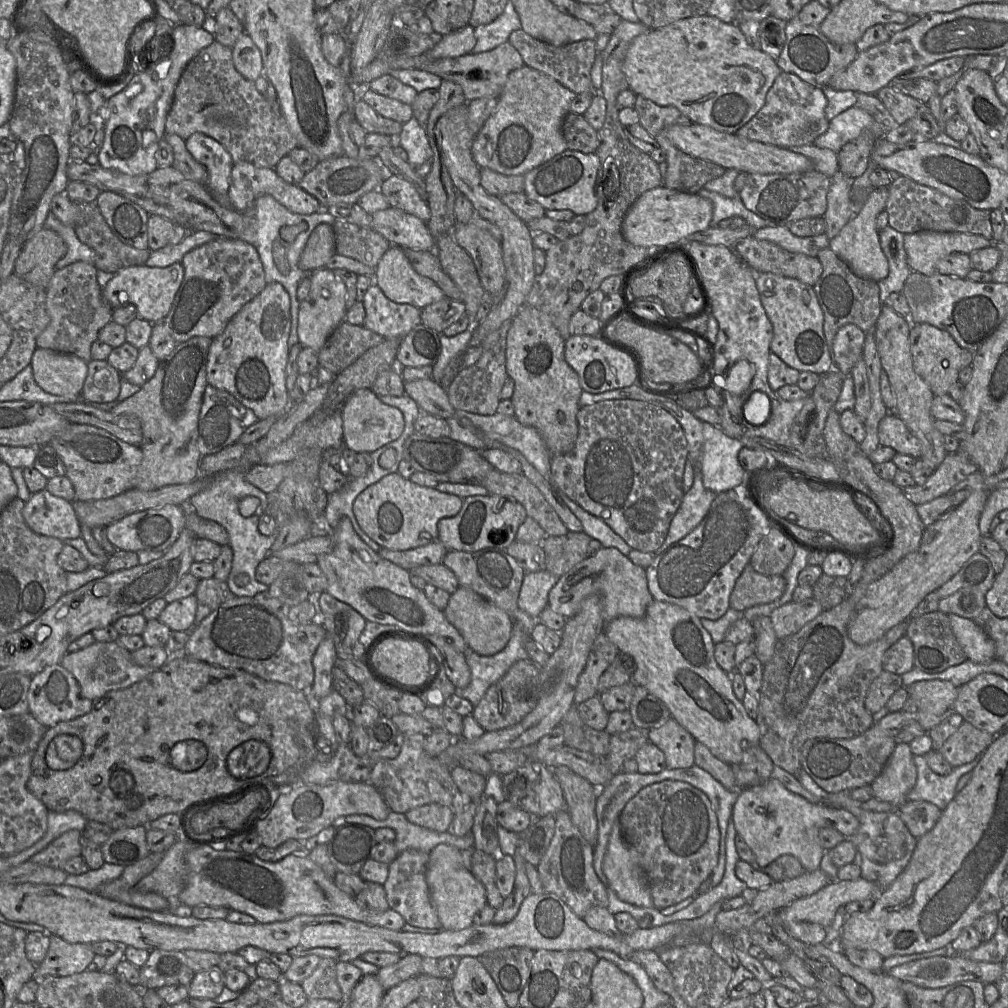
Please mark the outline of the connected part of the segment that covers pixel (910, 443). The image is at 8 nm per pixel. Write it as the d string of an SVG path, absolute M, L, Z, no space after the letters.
M888 413L879 422L878 438L881 446L891 447L896 453L909 455L915 460L922 455L920 440L895 413Z

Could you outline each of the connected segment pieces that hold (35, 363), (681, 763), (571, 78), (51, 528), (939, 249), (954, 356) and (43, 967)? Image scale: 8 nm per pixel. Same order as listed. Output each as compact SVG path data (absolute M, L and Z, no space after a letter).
M37 347L30 365L36 383L47 393L80 396L88 371L86 361L74 354Z
M672 717L663 725L649 730L649 741L665 755L666 769L685 769L695 765L695 739Z
M521 28L510 34L508 43L520 53L524 65L554 78L576 95L600 93L595 90L591 81L591 70L597 56L595 40L581 40L563 46L554 46L533 38Z
M47 489L31 495L22 515L29 528L37 534L62 541L81 536L81 525L72 502L52 495Z
M921 231L904 235L909 268L926 276L934 274L937 262L952 253L970 255L993 244L983 236L960 232Z
M927 323L911 326L909 345L914 371L926 382L935 396L948 394L951 386L958 383L959 372L971 366L974 356L970 350L959 346L948 332Z
M54 934L49 935L49 940L48 952L44 960L36 965L34 979L84 972L96 955L90 944L69 943Z

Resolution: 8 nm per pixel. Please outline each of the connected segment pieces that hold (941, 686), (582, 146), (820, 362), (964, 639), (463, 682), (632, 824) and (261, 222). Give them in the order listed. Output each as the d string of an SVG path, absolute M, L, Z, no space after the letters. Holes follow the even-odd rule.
M921 680L907 687L917 706L917 721L927 733L954 712L958 687L946 680Z
M567 114L563 120L562 133L570 150L591 154L599 147L598 131L581 114Z
M756 273L756 287L762 306L773 325L770 351L799 372L821 375L831 370L834 362L824 335L824 314L813 287L797 279L773 273Z
M947 614L952 631L967 656L975 663L990 663L995 659L993 640L971 619Z
M429 635L431 641L445 656L445 673L449 680L457 687L464 688L470 683L471 670L466 661L464 652L457 650L445 638L438 635Z
M664 780L642 788L619 816L625 842L638 854L658 910L693 896L717 866L720 849L718 819L709 798L691 784Z
M263 195L258 197L253 204L243 213L244 216L244 229L239 236L240 240L243 240L257 250L259 258L262 262L264 273L265 273L265 281L267 284L272 282L278 282L283 285L290 296L290 315L291 315L291 329L289 340L292 337L292 326L298 325L298 314L297 314L297 288L299 282L305 277L308 276L311 272L305 272L301 270L298 266L298 262L301 256L301 253L306 245L306 242L314 230L316 226L322 223L329 224L333 226L336 221L335 217L333 217L326 209L320 209L317 212L311 214L297 214L289 211L285 206L280 204L274 197L271 195ZM301 222L305 222L307 227L305 230L301 231L292 242L284 241L280 236L280 229L283 226L295 226L300 224ZM275 242L279 242L285 249L285 258L289 265L289 271L287 274L283 274L279 271L277 266L274 263L272 248Z

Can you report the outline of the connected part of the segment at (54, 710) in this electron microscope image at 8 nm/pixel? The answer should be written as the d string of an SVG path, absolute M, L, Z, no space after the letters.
M61 664L47 666L31 677L27 700L29 713L46 728L83 716L93 706L93 701L81 695L81 689L75 677Z

